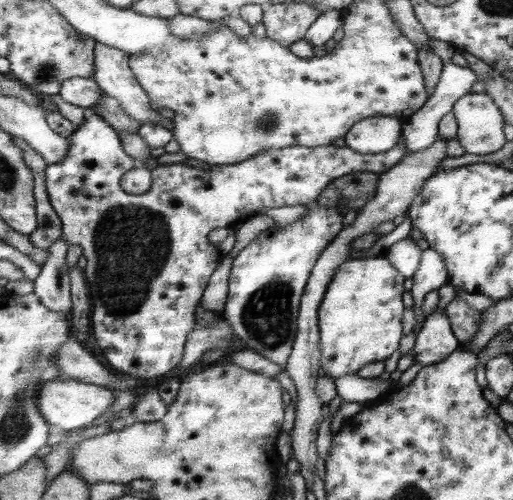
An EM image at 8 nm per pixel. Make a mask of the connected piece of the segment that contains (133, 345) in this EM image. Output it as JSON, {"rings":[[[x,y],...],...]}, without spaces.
{"rings":[[[93,107],[86,108],[85,120],[73,131],[72,139],[69,141],[67,157],[62,161],[54,164],[46,164],[44,175],[44,186],[47,198],[54,213],[61,221],[61,238],[67,245],[78,244],[81,249],[82,257],[85,257],[86,264],[82,270],[83,276],[87,285],[89,301],[91,302],[90,314],[90,330],[93,333],[98,349],[102,351],[106,363],[116,370],[116,374],[126,374],[128,376],[148,380],[151,377],[164,376],[164,373],[172,372],[172,369],[178,365],[182,357],[182,347],[186,341],[187,335],[194,329],[194,311],[198,311],[198,301],[202,301],[203,291],[207,287],[207,282],[210,281],[211,273],[219,265],[221,254],[218,252],[216,245],[210,242],[210,233],[212,230],[219,228],[228,228],[232,223],[240,223],[246,219],[258,215],[260,210],[272,209],[286,206],[306,205],[308,202],[314,202],[324,189],[337,178],[344,175],[356,172],[370,172],[378,175],[388,171],[390,167],[394,167],[405,153],[404,136],[399,135],[398,142],[391,147],[390,150],[383,151],[379,154],[360,155],[360,152],[352,151],[351,148],[341,144],[318,147],[302,147],[290,146],[282,149],[270,149],[258,156],[252,156],[245,159],[243,162],[235,163],[234,165],[226,166],[210,166],[206,170],[198,169],[184,164],[184,162],[173,163],[163,166],[157,164],[154,172],[154,183],[150,188],[137,195],[128,194],[120,188],[119,180],[121,176],[132,168],[134,159],[123,151],[121,140],[118,132],[114,130],[104,119],[99,118],[98,111],[94,111]]]}

